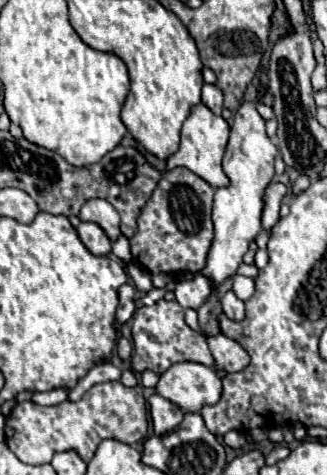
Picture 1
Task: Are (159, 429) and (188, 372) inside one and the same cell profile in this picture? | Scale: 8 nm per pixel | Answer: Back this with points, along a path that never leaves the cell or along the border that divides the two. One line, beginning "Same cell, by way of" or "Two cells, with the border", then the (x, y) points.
Two cells, with the border (156, 392), (164, 397), (164, 399), (174, 403), (174, 405), (178, 405), (185, 412)

